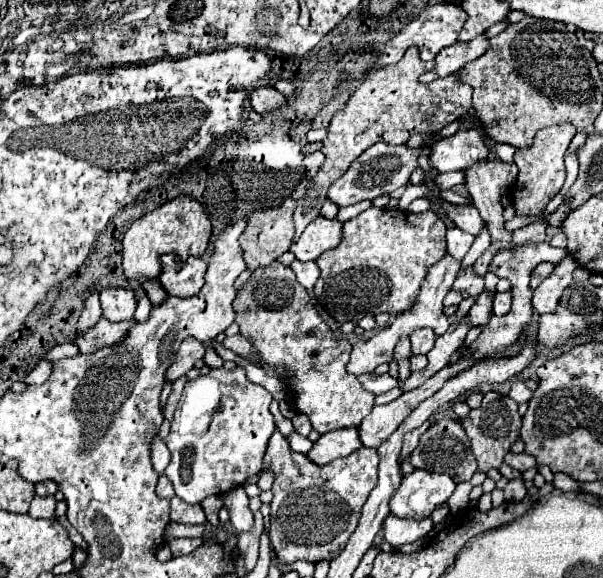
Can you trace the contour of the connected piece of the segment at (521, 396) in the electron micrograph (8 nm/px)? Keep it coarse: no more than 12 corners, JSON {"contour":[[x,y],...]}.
{"contour":[[521,381],[513,383],[509,397],[517,403],[529,403],[533,391]]}

